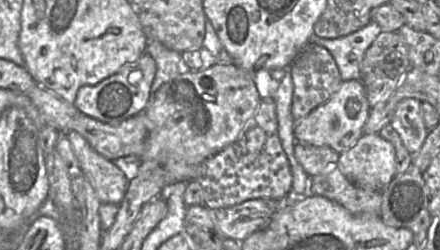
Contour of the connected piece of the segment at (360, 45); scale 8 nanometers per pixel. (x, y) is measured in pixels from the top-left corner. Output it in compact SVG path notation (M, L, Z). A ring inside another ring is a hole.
M371 20L363 28L343 37L326 39L312 35L309 44L320 45L331 53L343 82L360 80L360 64L365 52L382 31L380 25Z

